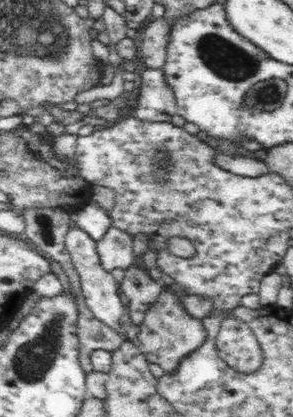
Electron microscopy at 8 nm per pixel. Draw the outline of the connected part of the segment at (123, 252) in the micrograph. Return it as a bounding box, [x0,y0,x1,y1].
[96,226,135,272]

